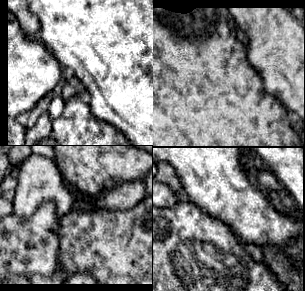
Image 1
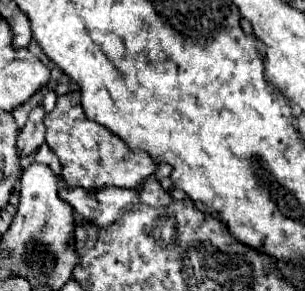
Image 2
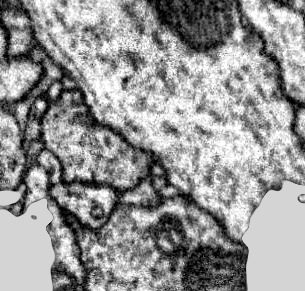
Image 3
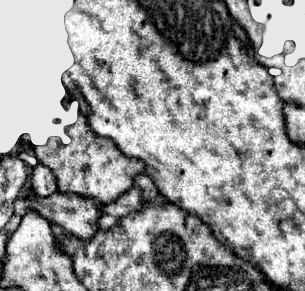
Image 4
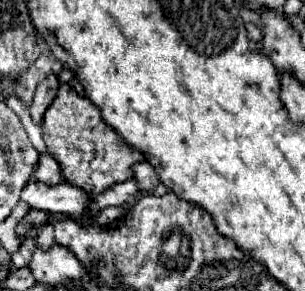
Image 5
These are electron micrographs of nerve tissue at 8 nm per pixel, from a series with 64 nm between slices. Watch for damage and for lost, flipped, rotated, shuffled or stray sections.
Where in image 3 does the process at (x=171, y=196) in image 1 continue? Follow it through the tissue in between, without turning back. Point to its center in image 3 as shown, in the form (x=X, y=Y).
(x=145, y=195)

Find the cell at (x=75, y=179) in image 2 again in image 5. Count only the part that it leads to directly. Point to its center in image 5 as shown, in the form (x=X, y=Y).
(x=93, y=158)

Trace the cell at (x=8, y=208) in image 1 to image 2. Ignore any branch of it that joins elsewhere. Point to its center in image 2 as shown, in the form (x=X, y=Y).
(x=2, y=221)

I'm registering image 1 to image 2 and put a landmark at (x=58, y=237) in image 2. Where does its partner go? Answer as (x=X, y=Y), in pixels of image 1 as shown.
(x=57, y=229)

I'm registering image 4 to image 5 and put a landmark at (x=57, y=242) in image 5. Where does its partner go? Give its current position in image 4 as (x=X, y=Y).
(x=53, y=254)

